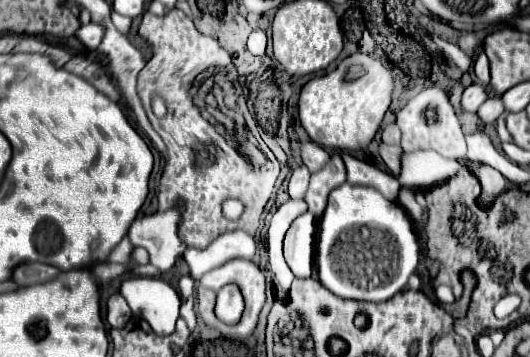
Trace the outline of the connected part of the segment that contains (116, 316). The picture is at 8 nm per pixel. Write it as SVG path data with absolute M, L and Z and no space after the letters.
M112 295L108 299L108 313L106 313L106 321L112 327L124 327L128 323L128 319L132 317L132 311L128 307L128 303L124 303L124 299L120 295Z

